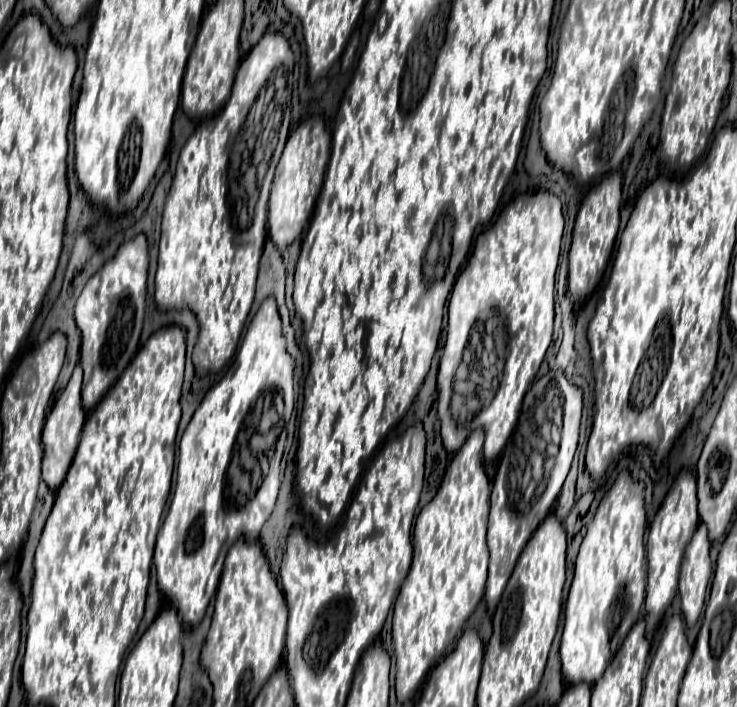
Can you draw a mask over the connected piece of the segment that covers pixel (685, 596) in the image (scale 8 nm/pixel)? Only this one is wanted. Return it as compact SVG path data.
M700 524L692 542L686 548L680 570L680 598L688 628L692 628L702 614L710 576L712 576L710 540L706 526Z

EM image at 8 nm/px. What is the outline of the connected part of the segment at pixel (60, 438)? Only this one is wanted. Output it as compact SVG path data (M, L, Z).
M78 364L74 368L74 374L72 374L66 390L62 392L62 396L52 406L52 410L50 410L48 418L46 418L44 432L42 432L42 442L44 442L42 480L48 484L48 488L52 492L56 492L62 486L62 482L64 482L64 478L68 474L68 468L70 468L70 464L74 460L74 454L76 454L76 448L78 448L78 442L80 442L82 426L86 422L86 412L80 406L80 386L82 386L82 366Z

